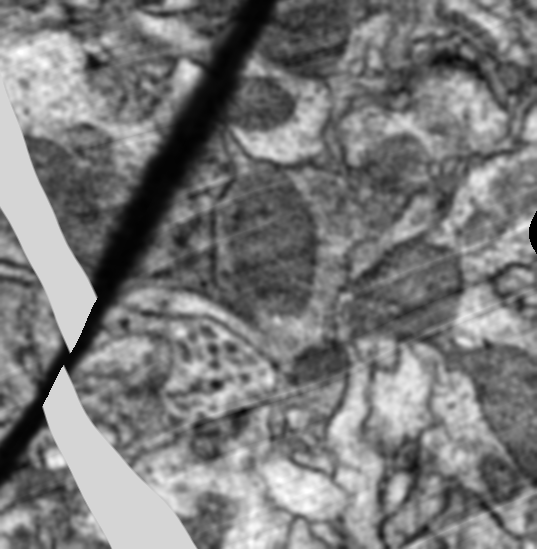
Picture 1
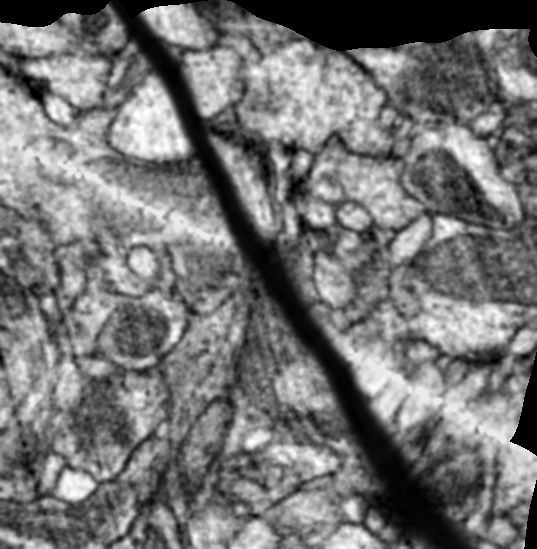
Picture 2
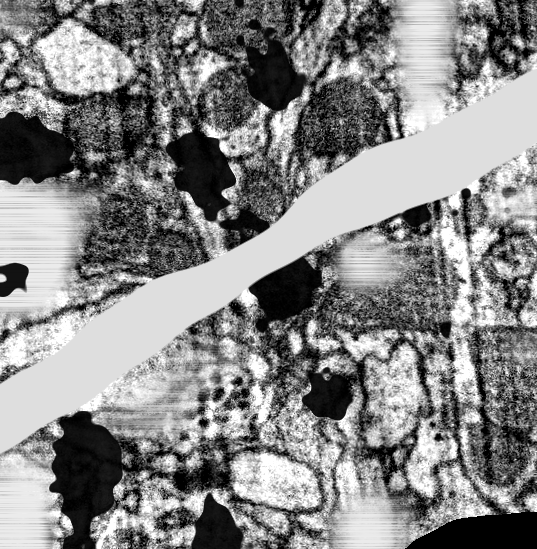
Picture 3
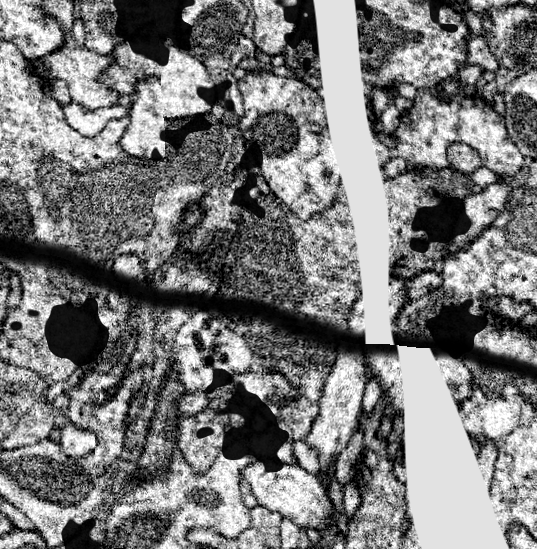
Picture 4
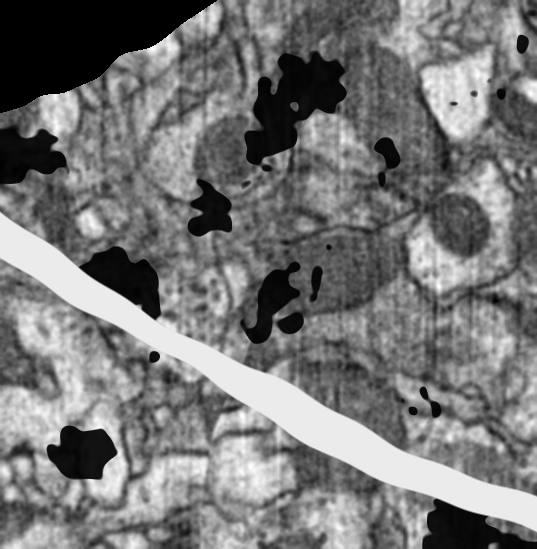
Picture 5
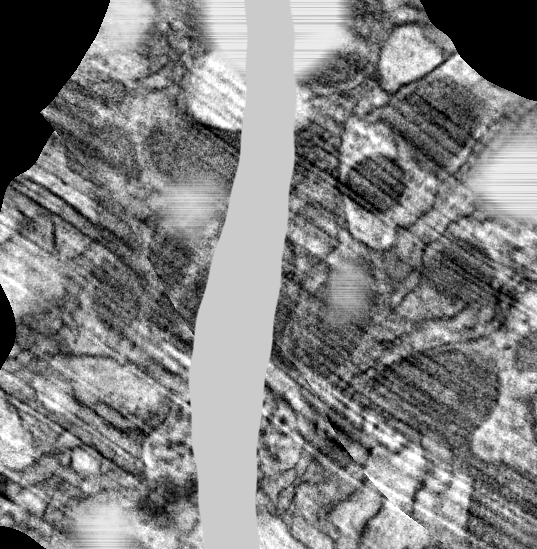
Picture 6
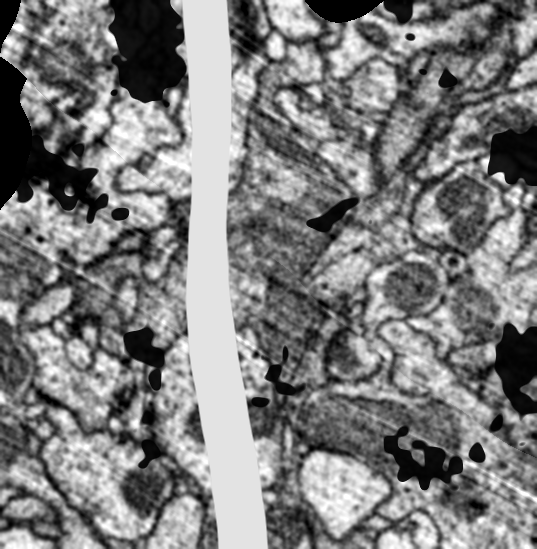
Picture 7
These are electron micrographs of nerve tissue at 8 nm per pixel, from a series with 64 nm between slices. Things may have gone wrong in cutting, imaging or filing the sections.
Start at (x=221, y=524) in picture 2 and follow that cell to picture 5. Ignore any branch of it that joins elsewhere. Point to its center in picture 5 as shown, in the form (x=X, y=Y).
(x=136, y=370)

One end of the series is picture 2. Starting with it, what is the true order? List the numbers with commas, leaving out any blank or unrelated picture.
2, 7, 4, 5, 1, 6, 3

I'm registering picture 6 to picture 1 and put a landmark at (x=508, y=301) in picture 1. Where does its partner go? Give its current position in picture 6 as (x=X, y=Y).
(x=536, y=425)

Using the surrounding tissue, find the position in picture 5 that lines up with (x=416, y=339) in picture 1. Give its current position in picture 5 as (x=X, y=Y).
(x=296, y=467)

